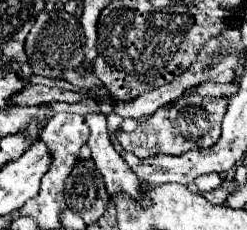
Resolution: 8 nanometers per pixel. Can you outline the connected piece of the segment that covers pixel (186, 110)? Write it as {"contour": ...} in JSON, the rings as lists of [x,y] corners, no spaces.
{"contour":[[[184,95],[182,99],[176,99],[164,107],[160,107],[146,123],[140,123],[136,131],[116,131],[116,137],[122,145],[122,149],[134,153],[140,159],[156,157],[158,153],[166,155],[182,155],[190,149],[206,149],[212,147],[220,139],[220,123],[226,113],[228,99],[202,99],[198,95]]]}

